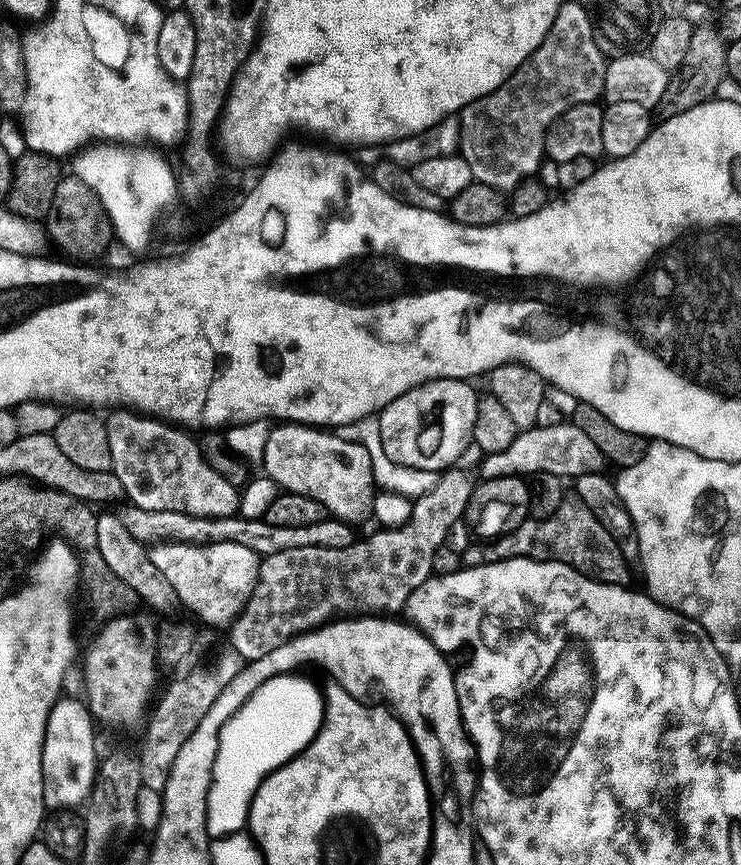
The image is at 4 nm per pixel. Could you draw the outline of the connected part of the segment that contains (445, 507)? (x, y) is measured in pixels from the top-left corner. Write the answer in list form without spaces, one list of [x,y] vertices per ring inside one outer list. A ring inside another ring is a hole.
[[[453,466],[439,473],[434,490],[430,490],[426,494],[415,497],[412,505],[412,513],[404,524],[396,527],[385,527],[380,532],[372,532],[368,537],[358,538],[350,546],[342,546],[341,548],[327,548],[326,546],[298,546],[294,550],[282,550],[278,554],[270,554],[260,560],[260,572],[256,576],[256,585],[252,588],[252,593],[245,600],[243,607],[236,613],[231,621],[230,627],[227,629],[228,640],[231,651],[235,652],[241,661],[257,660],[258,658],[266,658],[266,654],[270,654],[270,650],[274,650],[278,646],[282,646],[287,640],[293,636],[302,636],[305,632],[313,631],[331,621],[333,618],[340,618],[348,614],[396,614],[403,609],[404,604],[410,596],[414,594],[414,590],[418,590],[418,586],[422,586],[422,582],[426,582],[429,576],[433,575],[432,563],[434,562],[434,554],[439,548],[445,547],[448,539],[448,531],[450,526],[454,526],[454,522],[464,520],[468,503],[472,497],[473,485],[468,484],[468,480],[464,477],[463,472],[458,466]]]

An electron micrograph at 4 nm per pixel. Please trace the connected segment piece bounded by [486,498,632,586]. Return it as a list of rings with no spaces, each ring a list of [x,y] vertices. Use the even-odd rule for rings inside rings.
[[[568,498],[568,510],[563,506],[558,506],[554,514],[545,520],[533,520],[531,518],[523,520],[514,531],[502,536],[502,542],[494,539],[494,546],[486,542],[486,554],[488,554],[488,564],[493,564],[499,560],[512,560],[522,558],[524,552],[532,554],[532,560],[553,560],[562,562],[570,566],[575,572],[580,572],[599,584],[618,584],[621,586],[629,583],[632,572],[630,561],[622,554],[618,542],[606,530],[604,520],[595,511],[589,514],[588,518],[582,518],[582,506],[578,506],[578,498]]]

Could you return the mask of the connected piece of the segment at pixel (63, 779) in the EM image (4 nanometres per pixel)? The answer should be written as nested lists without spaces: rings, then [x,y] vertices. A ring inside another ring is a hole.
[[[61,698],[50,710],[40,759],[44,779],[45,809],[76,807],[79,809],[87,801],[98,775],[96,732],[92,727],[94,727],[92,714],[88,711],[88,705],[83,699]]]

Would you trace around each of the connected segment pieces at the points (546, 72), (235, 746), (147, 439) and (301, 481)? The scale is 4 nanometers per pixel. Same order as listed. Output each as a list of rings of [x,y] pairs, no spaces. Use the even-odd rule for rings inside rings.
[[[568,2],[561,3],[558,22],[550,26],[550,30],[546,34],[546,38],[538,46],[538,50],[534,50],[534,54],[522,65],[522,67],[520,67],[520,69],[518,69],[516,75],[513,76],[511,80],[507,80],[501,88],[494,90],[491,94],[488,95],[488,97],[486,97],[486,105],[488,104],[488,109],[485,110],[484,114],[480,114],[480,106],[477,103],[469,104],[458,114],[460,117],[460,146],[458,149],[458,154],[464,159],[466,166],[470,166],[470,174],[472,175],[473,181],[478,184],[485,184],[491,188],[496,188],[505,194],[511,194],[511,192],[514,191],[520,183],[521,187],[521,185],[523,185],[529,178],[535,177],[537,175],[535,172],[539,170],[540,163],[545,163],[546,160],[544,155],[544,143],[546,142],[546,134],[540,134],[540,132],[545,130],[544,126],[546,126],[546,124],[551,124],[550,118],[555,118],[556,120],[558,117],[560,117],[560,115],[562,115],[563,112],[565,112],[566,109],[573,108],[574,106],[582,106],[583,104],[597,103],[597,101],[599,101],[604,94],[605,67],[606,57],[604,55],[604,51],[600,49],[600,43],[596,41],[596,37],[592,34],[592,21],[586,15],[585,8],[583,8],[579,2],[572,2],[572,4],[568,4]],[[550,88],[564,88],[564,90],[558,90],[556,98],[554,98],[554,100],[550,98],[550,100],[546,102],[546,96],[544,96],[544,92],[550,92]],[[534,96],[544,96],[544,100],[532,108]]]
[[[272,680],[272,684],[268,684],[268,688],[264,688],[236,720],[232,720],[232,724],[222,726],[206,802],[209,837],[232,836],[245,831],[248,811],[258,786],[273,772],[274,766],[281,765],[311,742],[304,736],[306,726],[302,722],[306,722],[312,710],[320,710],[320,705],[316,692],[312,692],[312,684],[304,684],[304,680]]]
[[[136,410],[109,412],[112,413],[106,416],[106,423],[110,438],[111,475],[118,478],[125,497],[135,507],[151,512],[181,512],[186,516],[213,520],[237,515],[241,495],[237,485],[226,482],[226,478],[210,470],[195,435],[187,436],[183,427]]]
[[[277,423],[266,438],[262,472],[276,483],[277,489],[306,494],[314,502],[322,502],[328,514],[335,508],[360,508],[367,513],[372,506],[374,481],[370,454],[360,444],[346,442],[335,431],[320,426]]]

